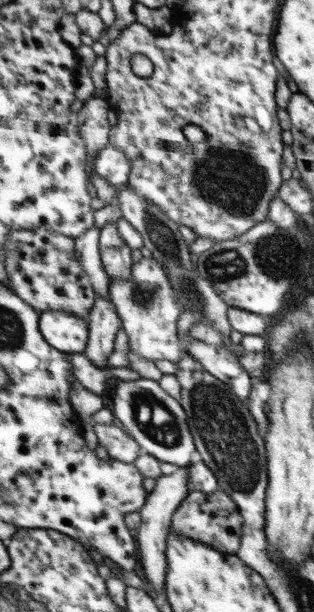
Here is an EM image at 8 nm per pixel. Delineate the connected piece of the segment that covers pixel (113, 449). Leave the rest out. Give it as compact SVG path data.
M117 422L109 426L96 423L94 431L98 437L98 445L106 449L110 458L122 463L134 463L136 458L143 453L136 440L130 437Z

